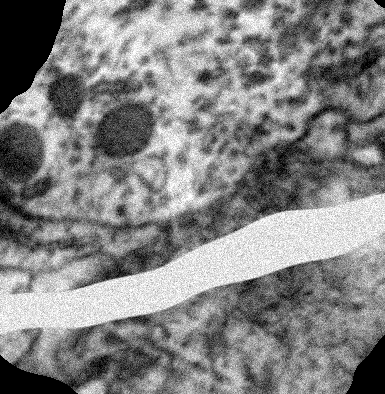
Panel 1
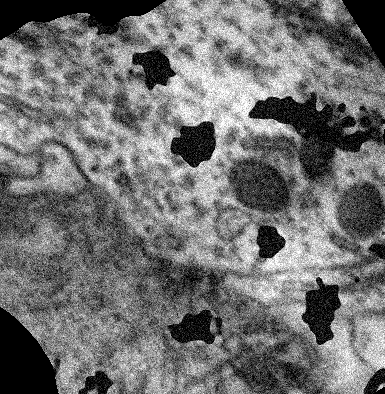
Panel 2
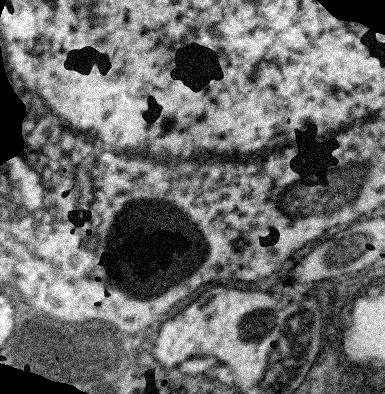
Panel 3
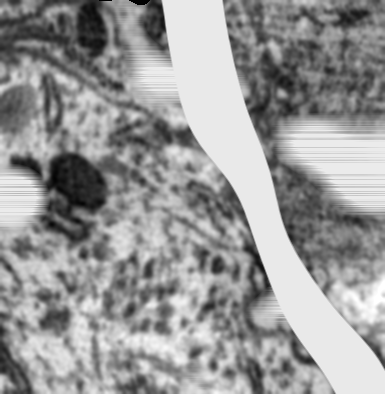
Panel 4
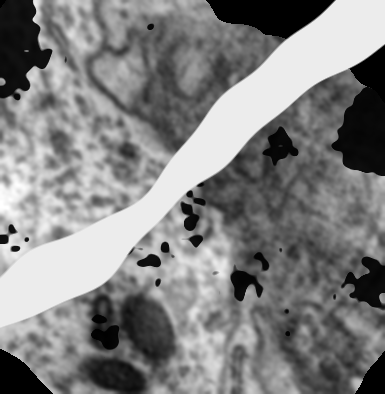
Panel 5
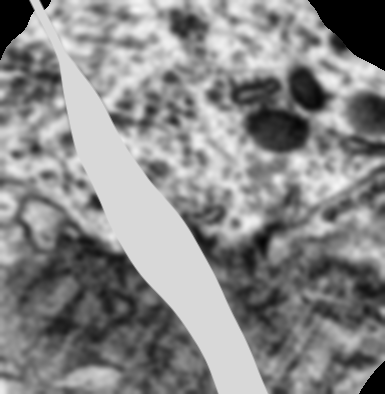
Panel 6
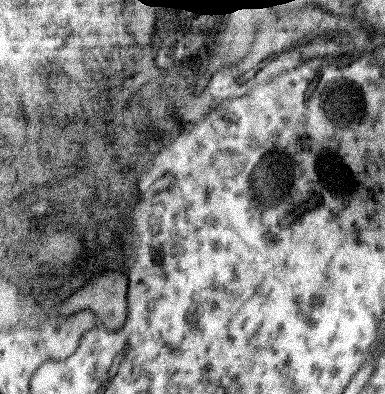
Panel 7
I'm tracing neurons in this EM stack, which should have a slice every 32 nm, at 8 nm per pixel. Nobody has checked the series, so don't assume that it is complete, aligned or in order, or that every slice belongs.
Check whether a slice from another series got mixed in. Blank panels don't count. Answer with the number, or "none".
3

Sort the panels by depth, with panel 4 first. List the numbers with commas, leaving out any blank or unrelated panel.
4, 6, 5, 7, 2, 1

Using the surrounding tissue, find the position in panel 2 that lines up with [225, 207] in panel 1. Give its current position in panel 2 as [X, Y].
[154, 264]

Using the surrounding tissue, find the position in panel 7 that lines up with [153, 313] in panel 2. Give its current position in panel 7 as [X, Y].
[112, 129]

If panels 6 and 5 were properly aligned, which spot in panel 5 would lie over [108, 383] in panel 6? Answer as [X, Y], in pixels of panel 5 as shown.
[316, 122]

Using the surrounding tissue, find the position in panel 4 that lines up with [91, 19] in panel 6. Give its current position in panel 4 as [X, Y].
[86, 391]

